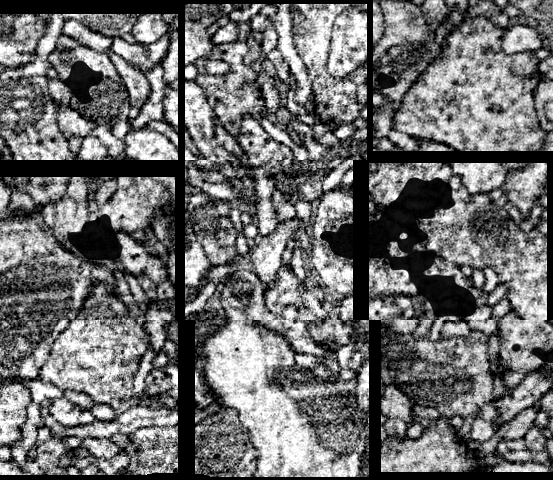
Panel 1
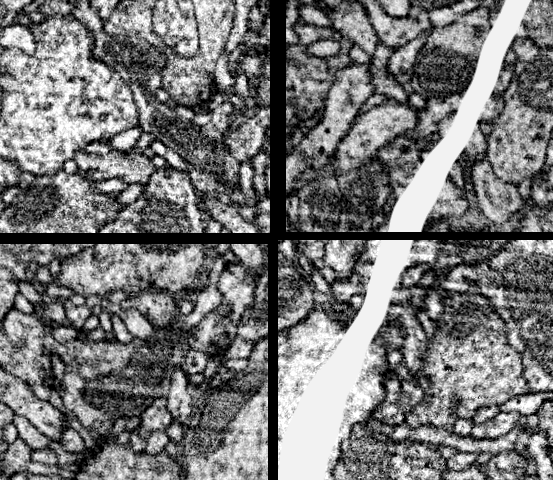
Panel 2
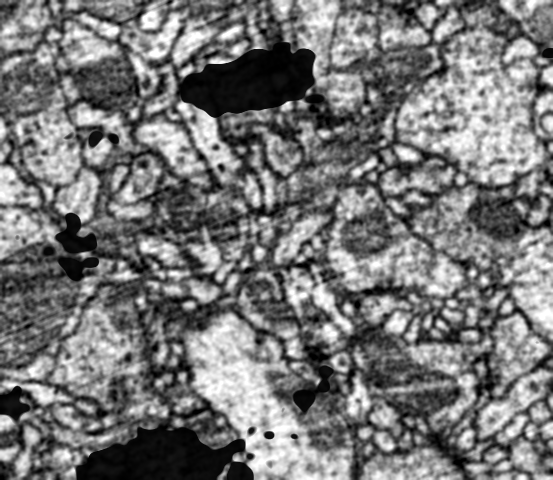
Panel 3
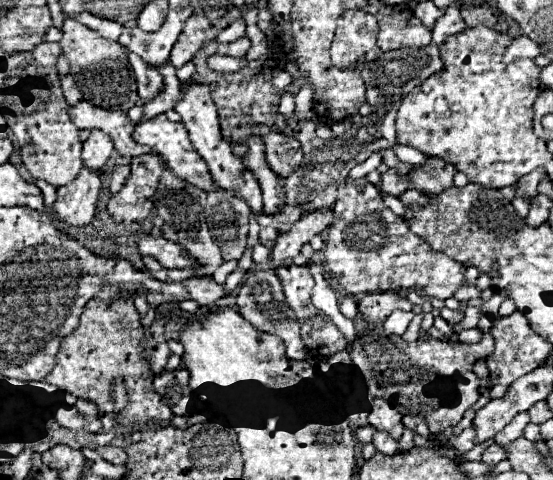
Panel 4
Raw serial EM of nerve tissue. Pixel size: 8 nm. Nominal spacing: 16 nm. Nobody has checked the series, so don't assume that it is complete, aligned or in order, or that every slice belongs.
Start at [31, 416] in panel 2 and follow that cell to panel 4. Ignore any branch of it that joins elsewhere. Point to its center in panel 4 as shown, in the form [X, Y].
[533, 388]

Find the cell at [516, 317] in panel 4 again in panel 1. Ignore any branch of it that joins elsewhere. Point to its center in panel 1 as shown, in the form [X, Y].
[527, 336]

